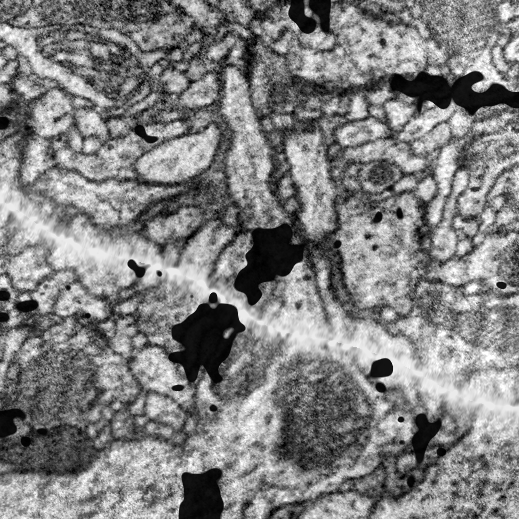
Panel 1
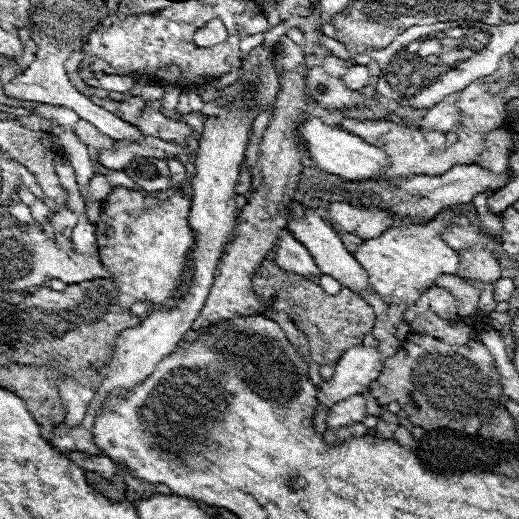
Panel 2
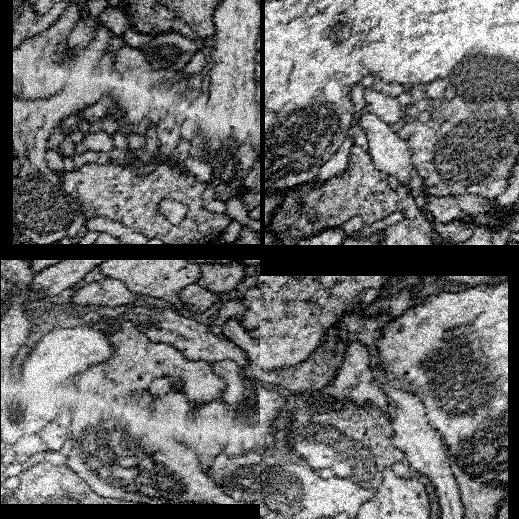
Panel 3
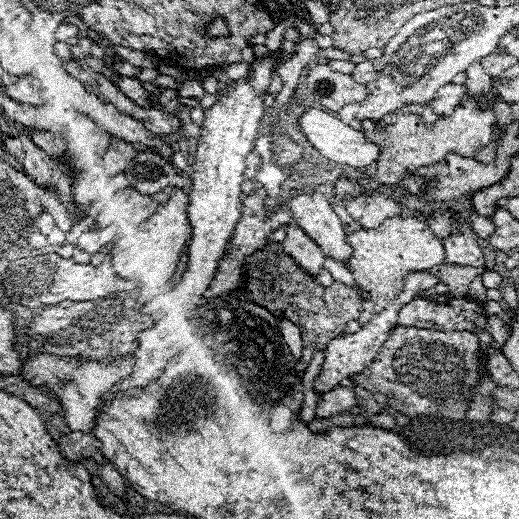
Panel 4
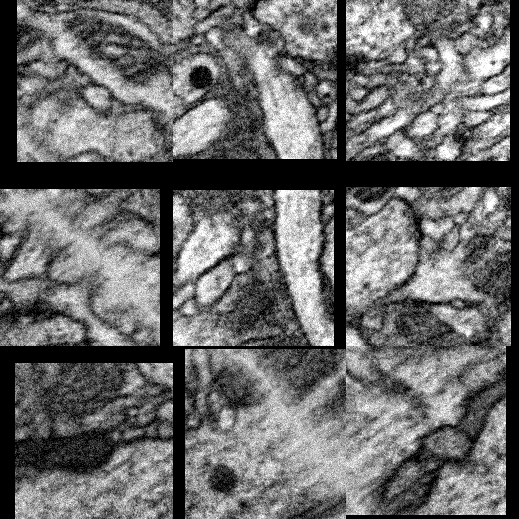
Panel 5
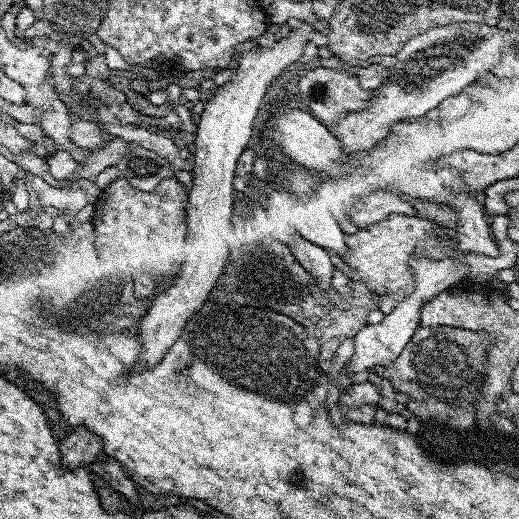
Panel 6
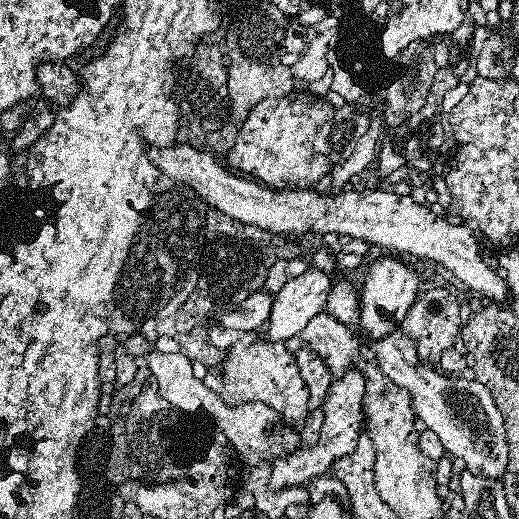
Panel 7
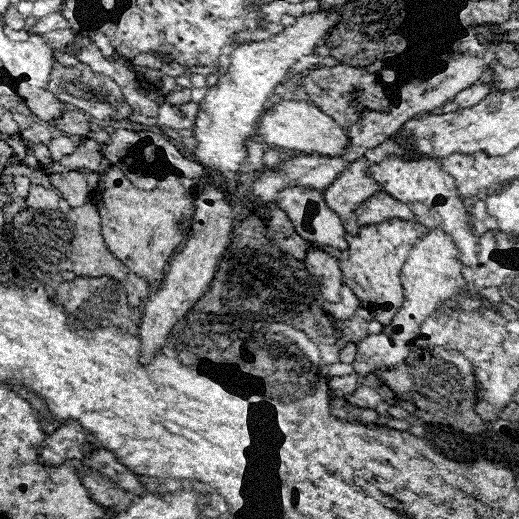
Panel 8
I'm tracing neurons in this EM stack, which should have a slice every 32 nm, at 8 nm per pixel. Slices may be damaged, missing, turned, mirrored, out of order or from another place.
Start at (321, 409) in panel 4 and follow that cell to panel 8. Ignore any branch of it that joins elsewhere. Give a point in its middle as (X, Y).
(363, 397)

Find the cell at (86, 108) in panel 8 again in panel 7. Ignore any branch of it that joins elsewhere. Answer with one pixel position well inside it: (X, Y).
(410, 83)

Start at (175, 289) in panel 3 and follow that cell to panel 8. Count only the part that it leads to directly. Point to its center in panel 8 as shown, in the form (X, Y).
(373, 270)

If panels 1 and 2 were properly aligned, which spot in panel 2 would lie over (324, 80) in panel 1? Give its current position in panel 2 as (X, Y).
(203, 77)

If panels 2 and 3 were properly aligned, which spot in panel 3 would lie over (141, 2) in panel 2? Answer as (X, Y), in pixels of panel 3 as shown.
(105, 226)

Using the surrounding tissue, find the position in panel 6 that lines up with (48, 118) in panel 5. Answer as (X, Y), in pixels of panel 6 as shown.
(514, 117)

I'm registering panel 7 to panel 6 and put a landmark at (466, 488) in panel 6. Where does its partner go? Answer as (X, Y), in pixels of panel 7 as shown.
(52, 485)

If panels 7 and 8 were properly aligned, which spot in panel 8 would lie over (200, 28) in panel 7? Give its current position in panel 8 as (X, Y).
(36, 302)

